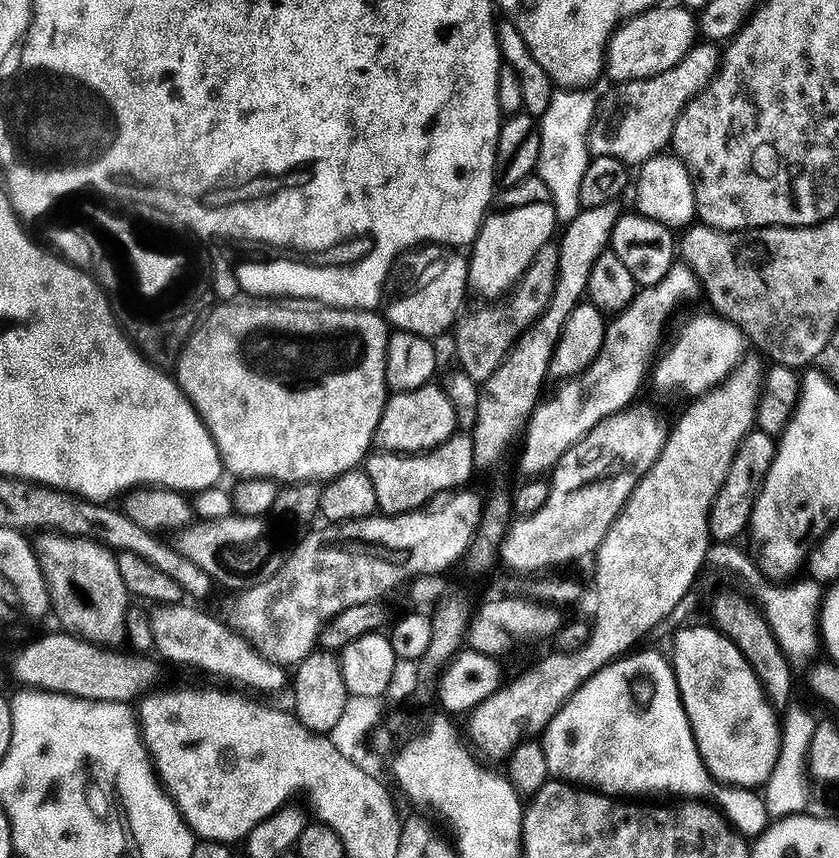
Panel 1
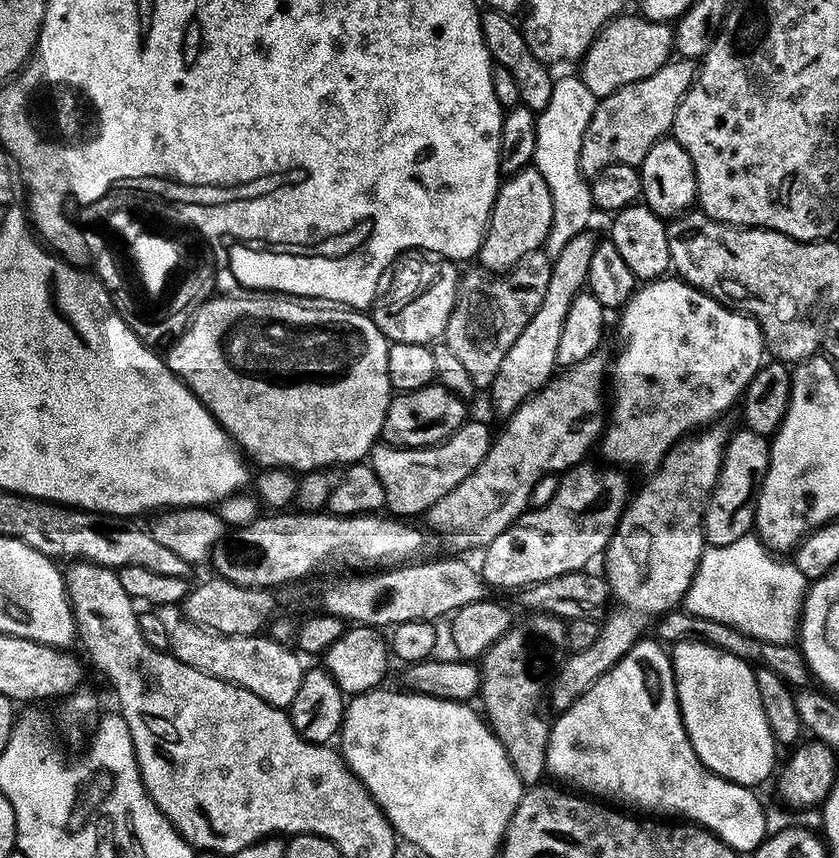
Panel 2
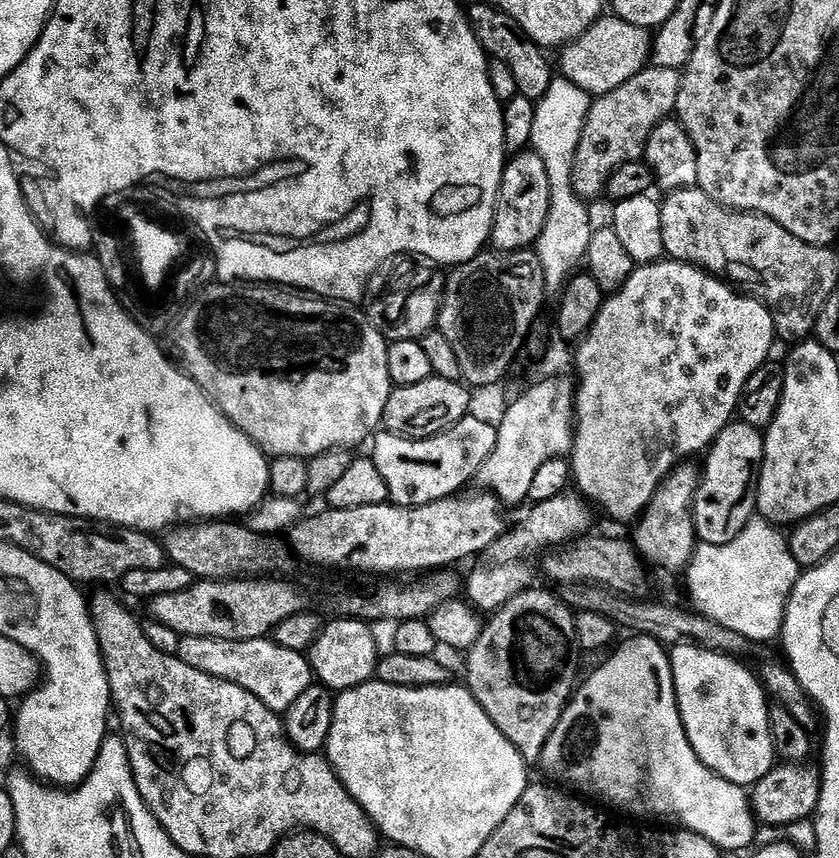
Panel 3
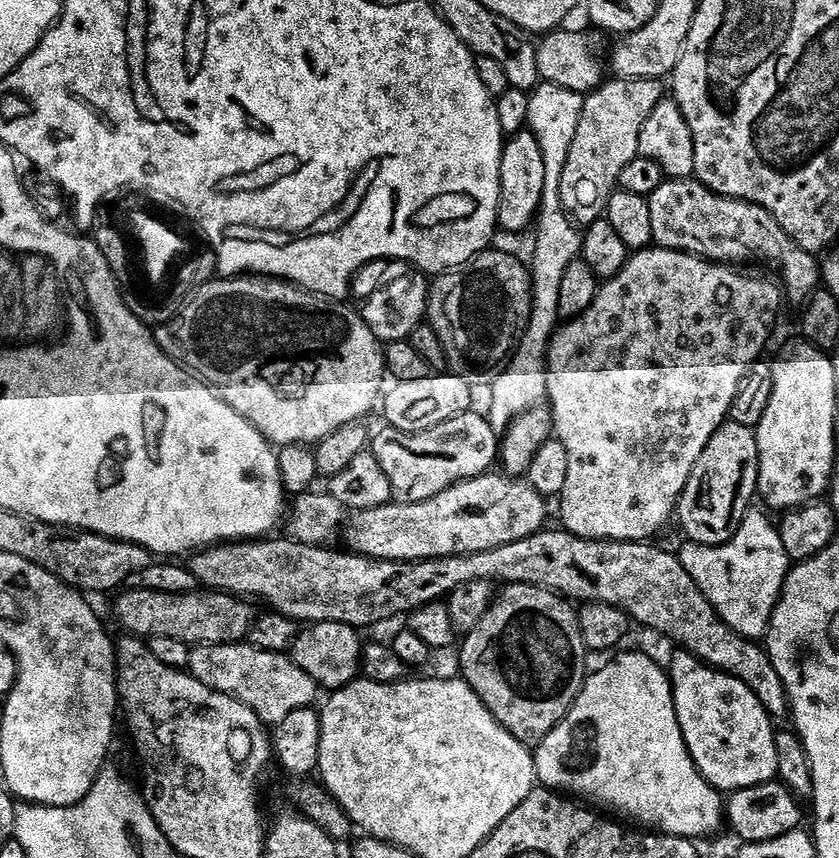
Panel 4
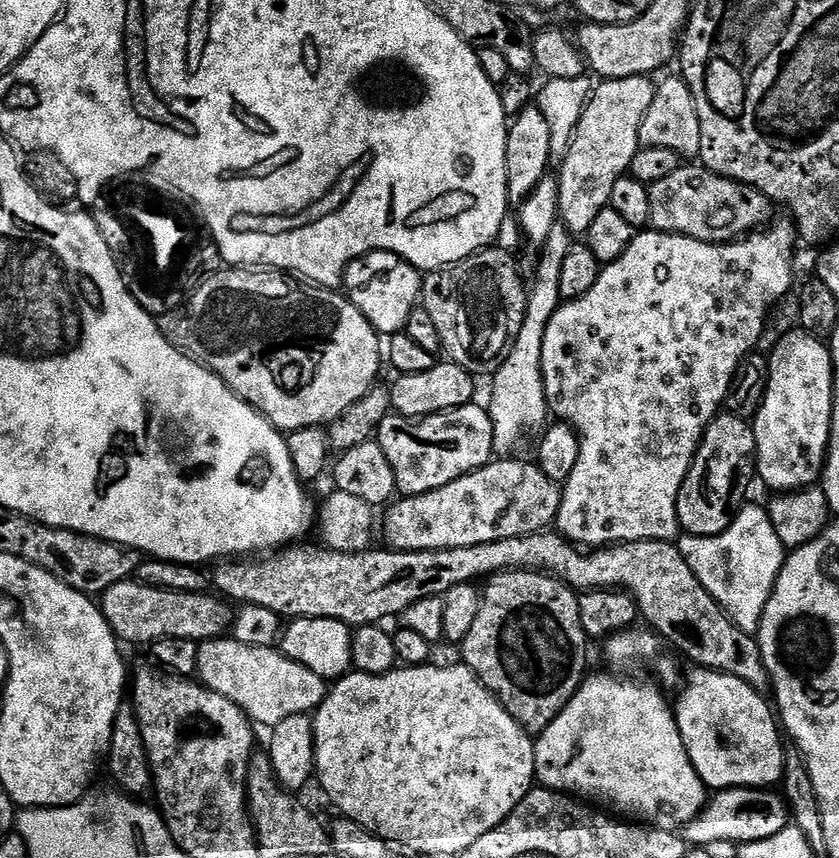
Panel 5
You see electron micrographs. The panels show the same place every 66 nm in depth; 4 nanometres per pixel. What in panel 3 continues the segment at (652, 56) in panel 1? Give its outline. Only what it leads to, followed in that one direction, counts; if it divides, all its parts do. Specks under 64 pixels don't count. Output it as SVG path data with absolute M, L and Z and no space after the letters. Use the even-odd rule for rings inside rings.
M611 14L601 15L578 39L559 49L559 75L586 90L593 98L605 96L610 94L610 90L618 90L618 86L630 82L630 78L634 78L643 68L649 67L652 41L649 29L630 26Z

